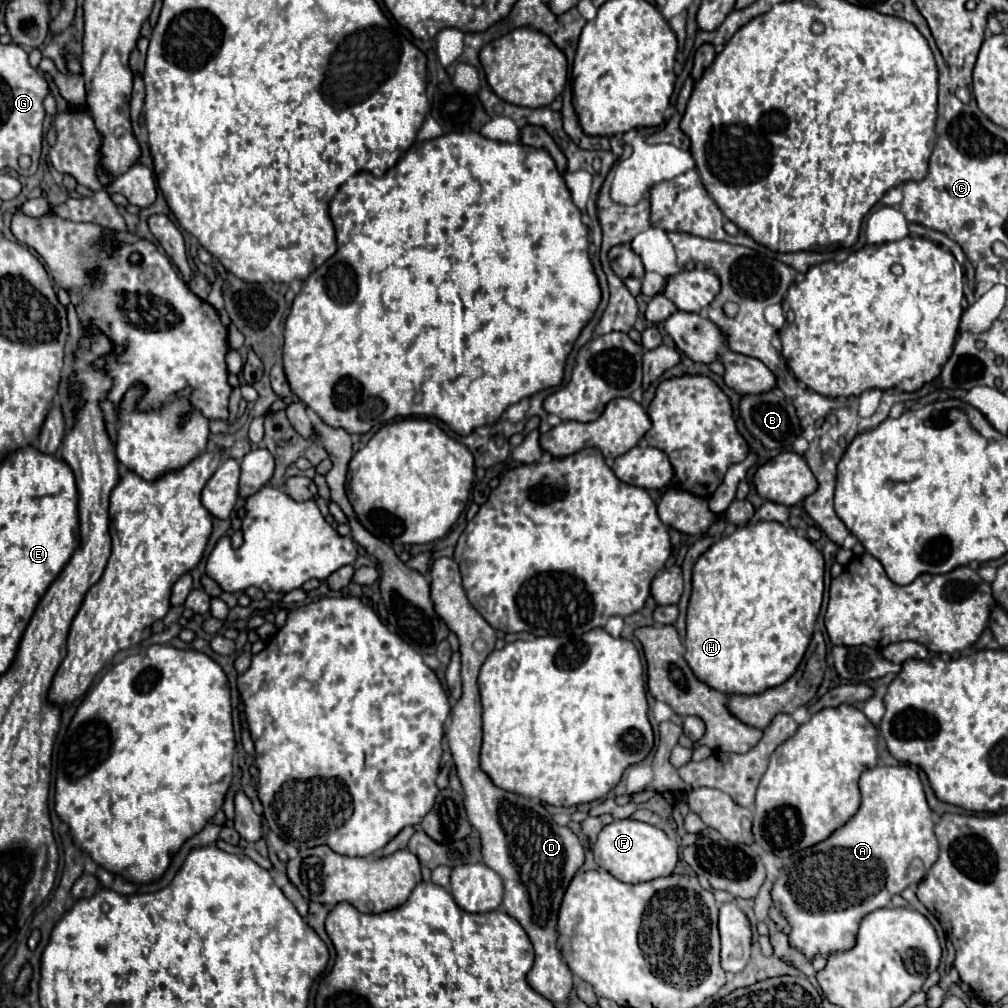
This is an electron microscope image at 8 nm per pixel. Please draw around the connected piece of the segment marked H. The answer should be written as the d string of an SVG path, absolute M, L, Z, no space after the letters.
M758 522L758 524L748 524L742 526L738 530L734 530L730 536L714 542L694 564L692 570L692 596L690 596L690 604L688 604L686 614L686 638L684 638L684 646L686 646L686 662L692 668L692 672L696 674L696 678L704 684L708 684L714 690L720 690L724 694L760 694L776 684L782 684L784 680L788 680L788 676L792 676L792 672L796 670L796 666L800 664L808 642L814 634L814 624L818 618L824 595L824 558L818 548L806 536L799 534L797 530L780 522Z

